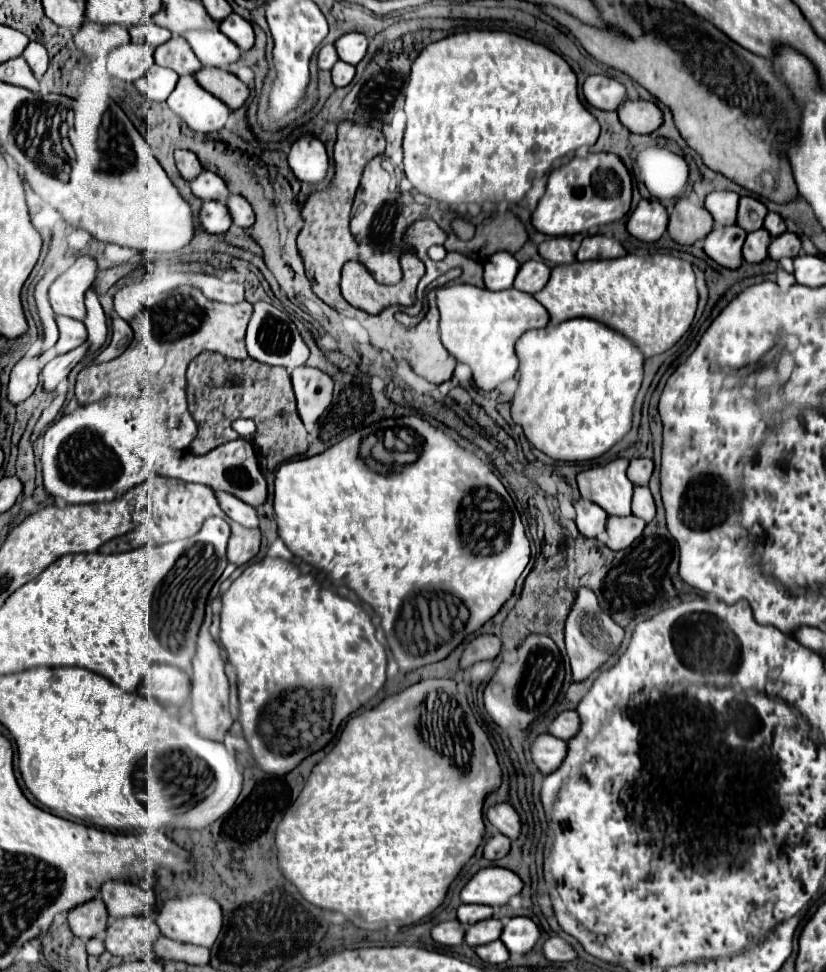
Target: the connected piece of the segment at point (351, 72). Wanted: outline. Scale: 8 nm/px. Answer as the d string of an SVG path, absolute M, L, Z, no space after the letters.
M339 60L339 62L333 66L331 74L333 74L333 84L335 84L337 88L341 88L341 86L347 86L347 84L353 80L353 76L355 76L355 66Z

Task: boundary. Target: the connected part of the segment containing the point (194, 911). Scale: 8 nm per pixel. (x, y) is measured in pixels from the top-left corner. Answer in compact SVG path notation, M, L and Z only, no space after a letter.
M191 894L185 898L169 898L161 906L155 920L157 920L157 926L159 926L163 936L169 936L171 940L177 940L177 942L189 942L189 944L205 946L205 948L213 946L213 942L217 940L217 936L221 932L221 924L223 924L221 906L207 894Z

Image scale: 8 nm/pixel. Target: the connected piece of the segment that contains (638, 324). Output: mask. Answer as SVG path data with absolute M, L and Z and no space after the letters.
M627 254L613 260L589 260L555 266L551 280L535 298L547 308L551 324L569 318L593 318L629 336L645 358L669 350L691 326L697 310L695 272L689 262L669 254Z

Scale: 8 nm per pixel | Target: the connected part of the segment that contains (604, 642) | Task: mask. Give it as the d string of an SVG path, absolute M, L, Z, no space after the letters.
M581 586L577 590L577 596L573 600L571 612L565 620L565 646L567 646L567 656L571 660L571 670L573 670L573 680L581 682L585 680L593 670L597 670L617 648L621 646L623 640L623 628L613 622L613 618L601 610L597 596L593 594L591 588Z

